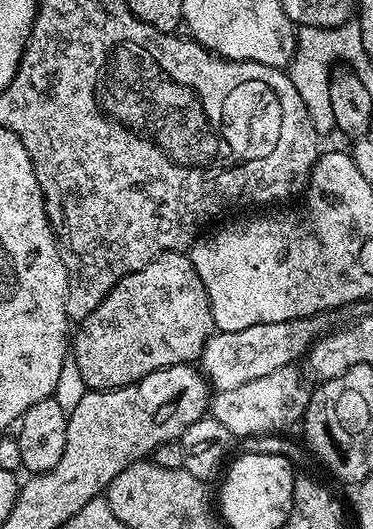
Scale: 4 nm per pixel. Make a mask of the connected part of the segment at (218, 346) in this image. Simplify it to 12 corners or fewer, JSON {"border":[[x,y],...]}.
{"border":[[327,313],[215,331],[197,363],[216,392],[302,360]]}

